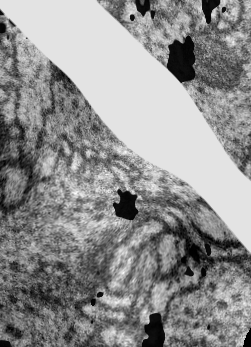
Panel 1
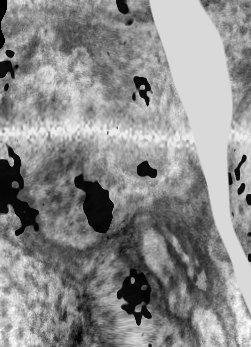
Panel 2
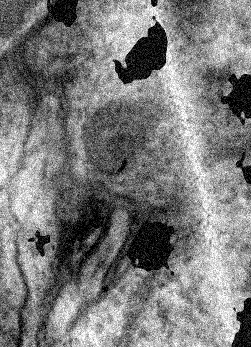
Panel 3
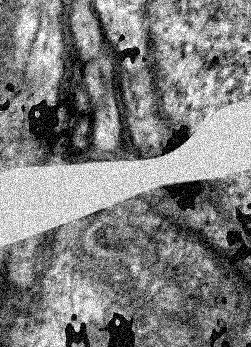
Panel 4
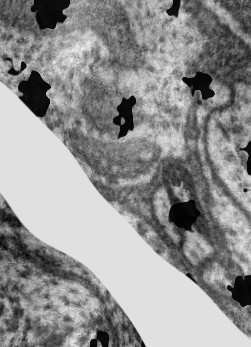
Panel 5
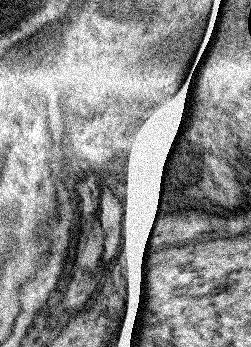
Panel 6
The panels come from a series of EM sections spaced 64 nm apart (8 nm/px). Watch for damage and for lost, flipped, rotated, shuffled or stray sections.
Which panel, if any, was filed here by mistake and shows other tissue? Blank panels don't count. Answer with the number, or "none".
1

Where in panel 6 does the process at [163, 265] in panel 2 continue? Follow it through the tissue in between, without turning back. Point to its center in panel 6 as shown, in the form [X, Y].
[110, 214]

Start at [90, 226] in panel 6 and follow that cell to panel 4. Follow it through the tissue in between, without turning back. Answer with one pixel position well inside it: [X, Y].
[97, 79]

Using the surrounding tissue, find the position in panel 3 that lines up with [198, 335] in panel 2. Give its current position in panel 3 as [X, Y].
[70, 325]

